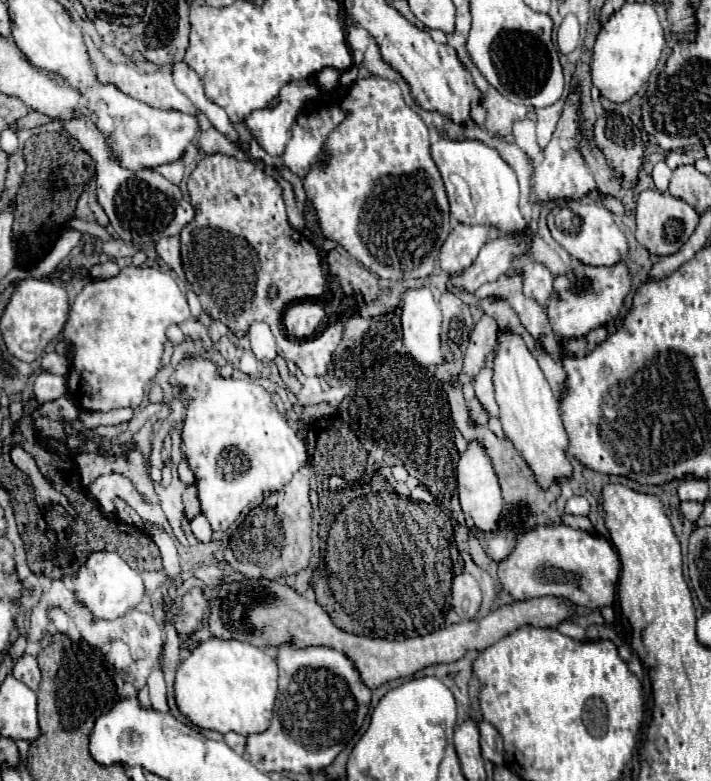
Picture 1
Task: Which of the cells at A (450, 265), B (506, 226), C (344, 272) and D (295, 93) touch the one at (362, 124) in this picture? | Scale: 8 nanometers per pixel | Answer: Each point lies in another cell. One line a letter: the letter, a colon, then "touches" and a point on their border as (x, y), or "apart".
A: touches (444, 240)
B: touches (441, 178)
C: touches (358, 261)
D: apart

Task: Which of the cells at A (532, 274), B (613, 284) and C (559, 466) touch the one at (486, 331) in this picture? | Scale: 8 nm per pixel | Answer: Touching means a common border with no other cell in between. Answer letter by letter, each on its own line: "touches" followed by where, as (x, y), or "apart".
A: apart
B: apart
C: touches (496, 337)

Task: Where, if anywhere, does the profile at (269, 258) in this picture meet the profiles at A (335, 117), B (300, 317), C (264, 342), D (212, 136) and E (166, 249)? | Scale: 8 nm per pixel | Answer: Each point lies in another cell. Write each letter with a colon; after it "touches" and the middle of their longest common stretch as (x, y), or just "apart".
A: touches (255, 160)
B: touches (285, 327)
C: touches (269, 328)
D: touches (216, 152)
E: touches (181, 257)

